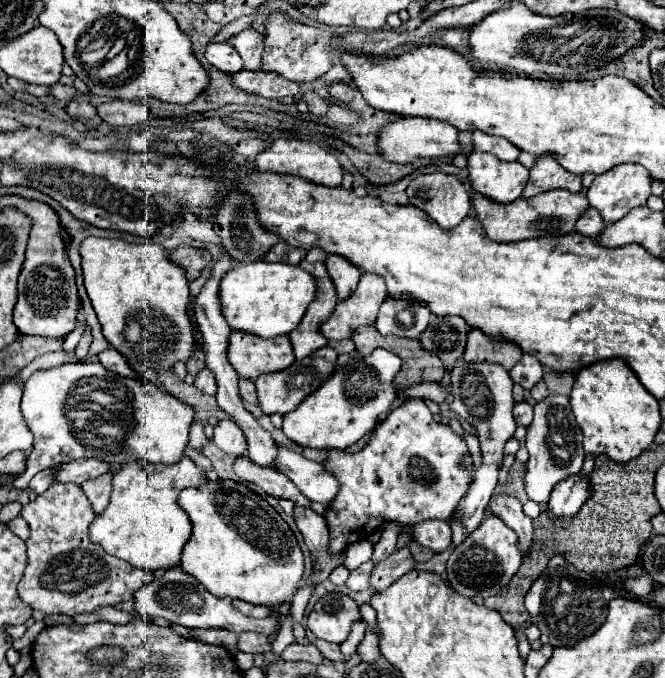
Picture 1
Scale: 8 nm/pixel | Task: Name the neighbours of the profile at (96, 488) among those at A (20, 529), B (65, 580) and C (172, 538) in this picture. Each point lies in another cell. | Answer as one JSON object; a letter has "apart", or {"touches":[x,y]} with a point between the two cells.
{"A":"apart","B":{"touches":[88,500]},"C":{"touches":[110,497]}}

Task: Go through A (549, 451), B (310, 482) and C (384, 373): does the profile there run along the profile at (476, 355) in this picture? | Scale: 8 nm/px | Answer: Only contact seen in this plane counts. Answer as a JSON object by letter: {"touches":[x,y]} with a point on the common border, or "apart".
{"A":"apart","B":"apart","C":"apart"}

